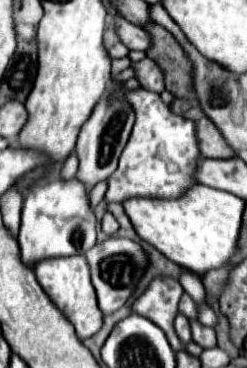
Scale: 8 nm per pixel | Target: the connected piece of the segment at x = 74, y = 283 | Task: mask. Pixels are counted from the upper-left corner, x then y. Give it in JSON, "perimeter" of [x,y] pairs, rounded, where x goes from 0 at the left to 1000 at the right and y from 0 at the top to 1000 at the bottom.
{"perimeter":[[[340,693],[170,704],[138,720],[138,742],[146,742],[154,769],[186,791],[186,802],[291,872],[316,921],[340,927],[413,889],[413,845],[397,840],[397,823],[389,823],[389,791],[364,764],[364,726],[356,726]]]}

